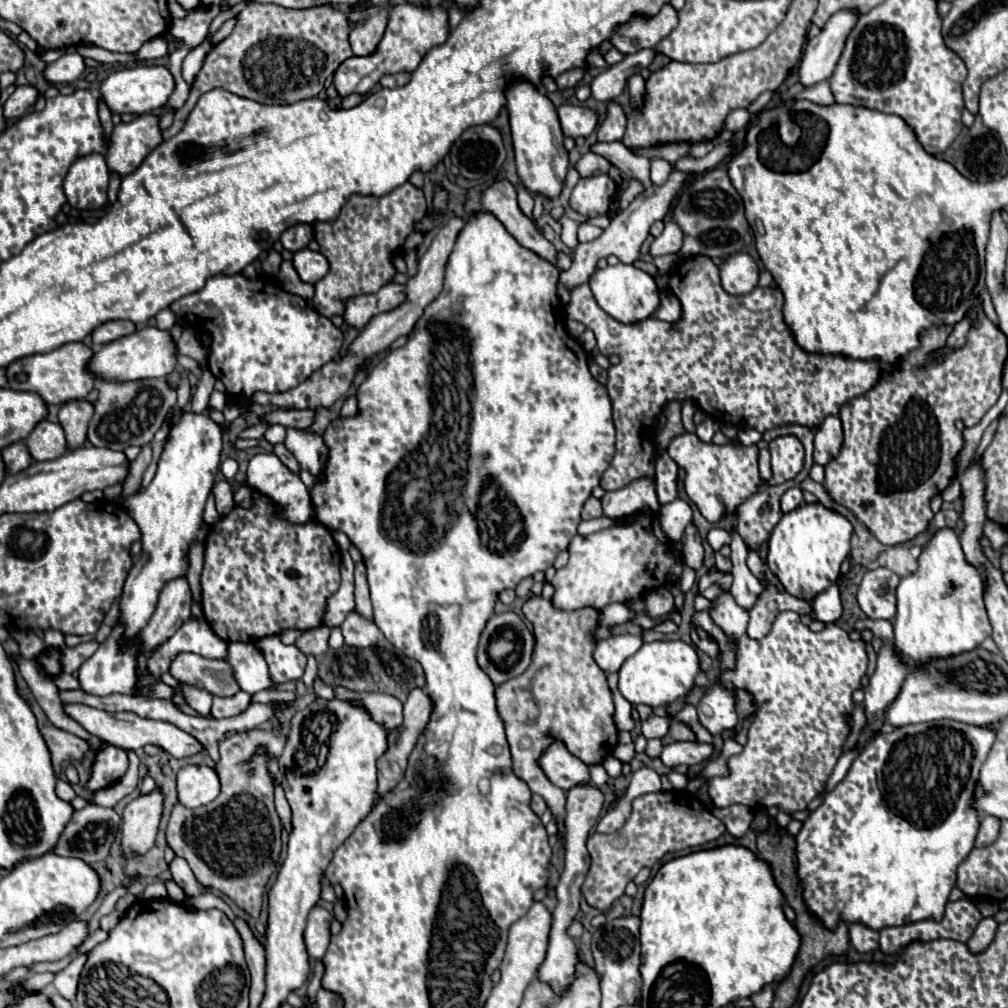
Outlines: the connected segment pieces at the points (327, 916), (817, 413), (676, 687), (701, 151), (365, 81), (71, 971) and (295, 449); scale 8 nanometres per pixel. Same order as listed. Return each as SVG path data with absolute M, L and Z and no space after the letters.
M314 906L312 912L308 914L308 924L304 930L304 944L312 960L322 958L324 952L328 950L330 920L332 920L332 914L322 906Z
M692 256L692 258L686 258L684 262L680 262L676 268L672 268L668 272L668 288L676 294L676 298L680 300L680 308L682 308L682 316L678 322L662 322L662 320L644 320L644 322L636 322L636 324L620 324L620 322L614 322L614 318L610 318L594 300L588 284L582 284L578 288L574 288L570 292L570 306L568 306L568 318L574 318L578 322L582 322L586 328L590 328L594 334L596 334L596 340L598 340L598 350L604 354L604 356L610 356L610 354L616 354L620 356L620 362L616 366L610 366L608 368L608 394L610 394L610 400L612 400L612 406L614 406L614 424L616 424L616 456L612 460L612 464L608 466L608 470L604 472L602 480L600 480L600 486L608 492L608 490L620 490L624 486L628 486L632 480L638 480L638 478L652 478L654 480L654 462L656 462L656 440L654 440L654 432L648 432L658 416L658 410L664 408L664 404L672 402L672 400L692 400L698 404L698 408L702 408L704 412L710 414L710 418L714 418L716 422L720 424L732 424L732 426L738 426L738 428L756 428L758 432L766 432L766 430L772 430L776 426L784 426L784 424L800 424L800 426L808 426L808 428L818 428L826 416L836 416L840 406L846 404L848 400L852 400L854 396L860 396L864 392L868 392L876 382L878 382L878 376L880 376L880 360L848 360L848 356L816 356L816 354L810 354L810 352L804 352L794 336L792 336L792 330L786 326L784 318L782 318L782 304L784 304L784 296L780 292L780 288L776 286L768 286L768 288L760 288L756 286L750 294L744 294L744 296L732 296L728 292L724 292L722 284L720 284L720 270L718 266L708 258L708 256Z
M680 640L668 642L644 642L636 654L632 654L618 670L618 690L632 704L648 704L648 706L666 706L680 696L686 696L694 678L700 672L696 650Z
M696 142L696 144L690 144L688 156L690 156L690 158L702 158L702 156L706 156L712 148L714 148L712 142Z
M396 4L390 10L390 20L386 26L386 32L376 46L376 52L372 56L350 56L336 68L334 72L334 86L340 98L346 98L350 94L366 96L376 88L382 76L386 74L398 74L398 72L414 72L414 68L420 64L420 60L426 56L430 48L436 44L444 44L448 38L448 14L442 8L420 8L414 4Z
M76 954L72 958L72 962L54 976L54 986L56 990L66 998L66 1000L74 1000L76 998L76 988L78 988L78 978L82 972L82 966L86 962L88 954Z
M288 428L284 444L296 456L300 468L308 470L314 476L314 480L320 480L320 476L324 476L328 448L324 448L322 436Z

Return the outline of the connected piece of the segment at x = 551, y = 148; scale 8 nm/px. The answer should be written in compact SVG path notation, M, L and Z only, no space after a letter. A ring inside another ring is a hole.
M512 80L508 88L504 90L506 96L506 110L510 118L510 130L514 140L514 152L516 152L516 166L518 176L522 184L534 194L540 192L542 196L556 198L562 190L566 170L568 170L568 152L564 148L564 136L560 130L558 114L554 104L548 96L544 96L534 84L528 80Z

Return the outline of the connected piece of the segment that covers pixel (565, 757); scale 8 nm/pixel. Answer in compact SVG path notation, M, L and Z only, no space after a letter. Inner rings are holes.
M554 740L538 758L540 768L548 776L552 784L556 784L562 790L570 790L576 784L588 782L588 766L580 762L576 756L568 752L564 742Z

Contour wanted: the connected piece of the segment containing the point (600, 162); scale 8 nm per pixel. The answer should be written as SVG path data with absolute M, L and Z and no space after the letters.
M586 152L576 164L574 164L574 168L578 170L578 174L580 176L596 176L596 174L602 174L602 172L608 172L610 168L612 168L612 164L606 160L606 158L602 158L602 156L598 156L598 154L592 154L592 152Z

